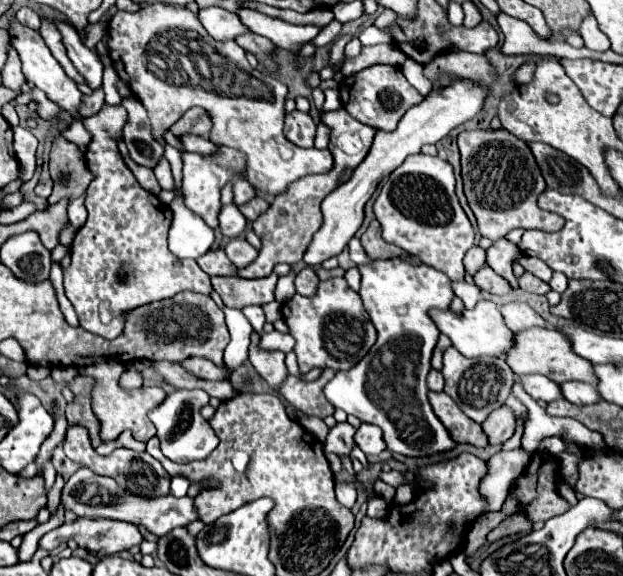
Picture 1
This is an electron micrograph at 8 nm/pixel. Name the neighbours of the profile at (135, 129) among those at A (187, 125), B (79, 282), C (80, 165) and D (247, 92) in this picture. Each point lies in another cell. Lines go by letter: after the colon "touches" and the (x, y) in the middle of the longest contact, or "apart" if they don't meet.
A: apart
B: touches (125, 119)
C: apart
D: touches (148, 120)

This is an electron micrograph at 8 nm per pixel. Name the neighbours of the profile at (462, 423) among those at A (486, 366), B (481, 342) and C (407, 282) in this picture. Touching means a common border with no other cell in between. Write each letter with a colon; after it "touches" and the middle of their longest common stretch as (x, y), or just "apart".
A: touches (460, 408)
B: apart
C: touches (438, 418)

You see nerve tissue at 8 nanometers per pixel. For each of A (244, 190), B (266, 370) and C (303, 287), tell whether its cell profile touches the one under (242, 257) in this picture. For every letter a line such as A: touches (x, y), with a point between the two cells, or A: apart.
A: apart
B: apart
C: apart

